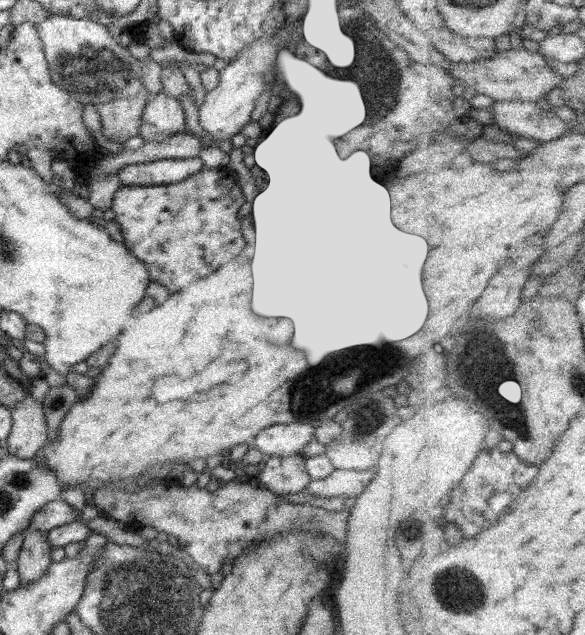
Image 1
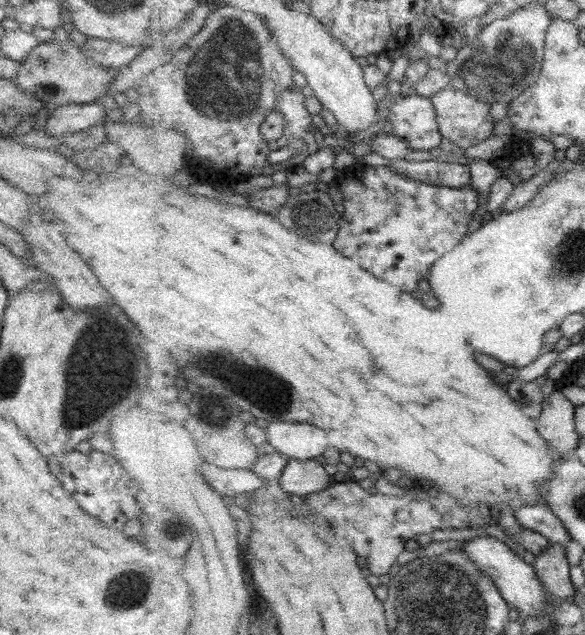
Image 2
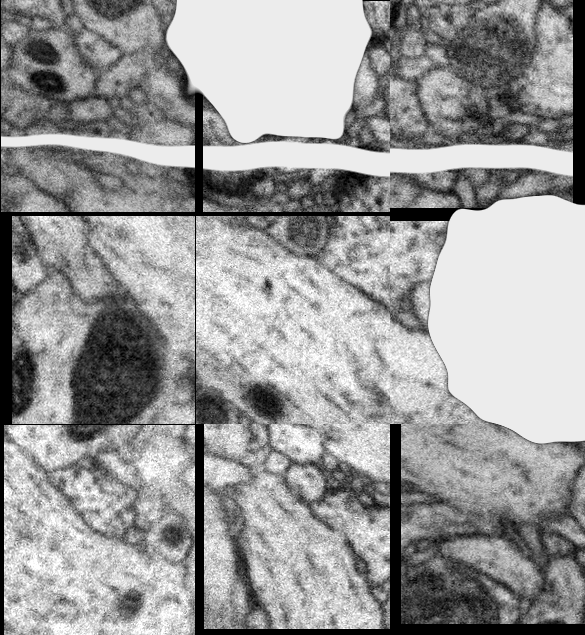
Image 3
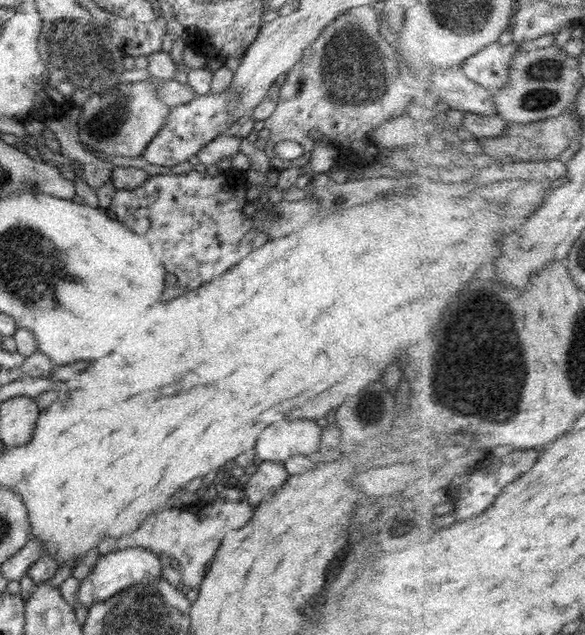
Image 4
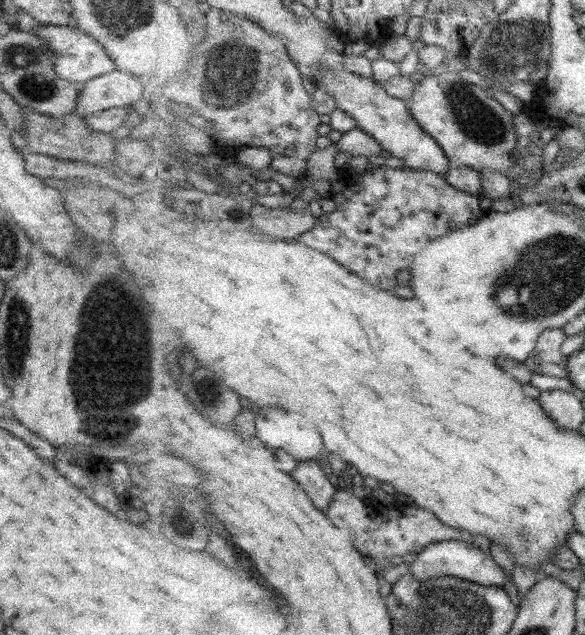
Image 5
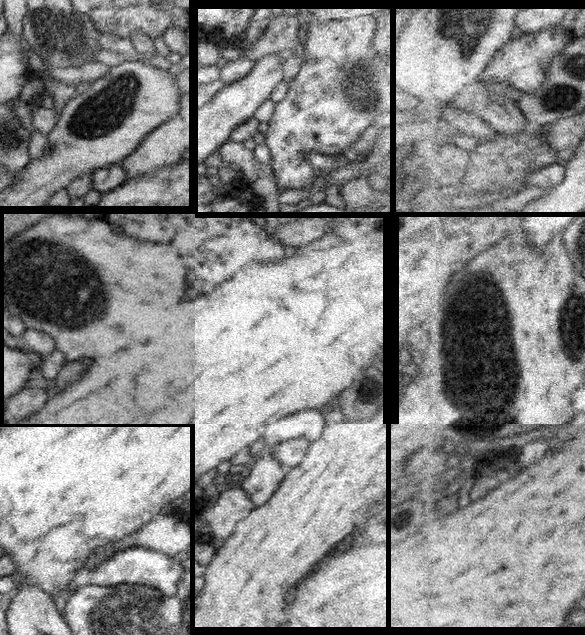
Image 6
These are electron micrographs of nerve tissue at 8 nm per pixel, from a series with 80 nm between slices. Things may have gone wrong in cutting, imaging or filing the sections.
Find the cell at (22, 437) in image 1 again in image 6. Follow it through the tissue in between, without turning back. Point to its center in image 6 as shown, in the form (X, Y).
(26, 404)

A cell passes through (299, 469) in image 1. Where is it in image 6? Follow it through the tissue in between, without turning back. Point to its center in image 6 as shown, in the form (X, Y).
(265, 477)

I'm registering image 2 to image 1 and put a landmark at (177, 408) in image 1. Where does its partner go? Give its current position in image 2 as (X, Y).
(407, 408)

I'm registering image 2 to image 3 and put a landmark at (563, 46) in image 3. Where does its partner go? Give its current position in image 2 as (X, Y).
(575, 55)

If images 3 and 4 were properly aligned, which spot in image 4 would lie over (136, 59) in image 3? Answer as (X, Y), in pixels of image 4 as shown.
(437, 64)

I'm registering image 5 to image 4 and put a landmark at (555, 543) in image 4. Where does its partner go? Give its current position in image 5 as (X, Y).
(22, 546)

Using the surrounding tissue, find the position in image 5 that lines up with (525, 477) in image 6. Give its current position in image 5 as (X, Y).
(60, 485)

